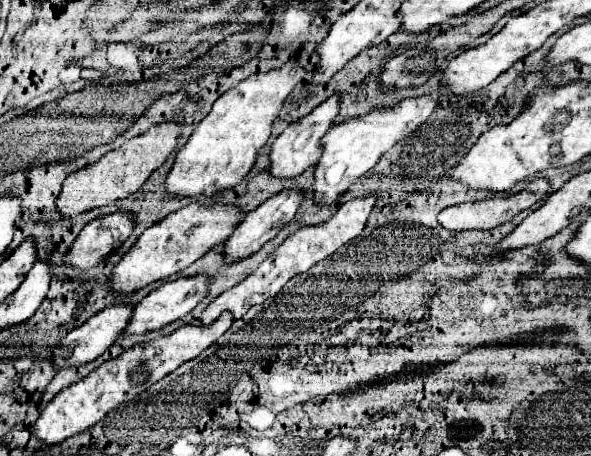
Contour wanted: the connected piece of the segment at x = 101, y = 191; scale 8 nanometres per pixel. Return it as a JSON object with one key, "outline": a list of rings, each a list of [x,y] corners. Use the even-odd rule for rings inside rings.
{"outline":[[[159,123],[159,125],[151,127],[145,135],[129,139],[127,143],[123,143],[123,147],[103,155],[97,163],[71,173],[65,179],[63,191],[59,193],[59,197],[55,201],[57,213],[63,219],[71,219],[83,211],[91,211],[91,209],[109,205],[113,201],[125,199],[131,193],[139,191],[143,187],[143,183],[149,179],[149,175],[155,169],[159,169],[165,163],[167,155],[177,147],[179,135],[181,133],[179,133],[177,123]]]}

